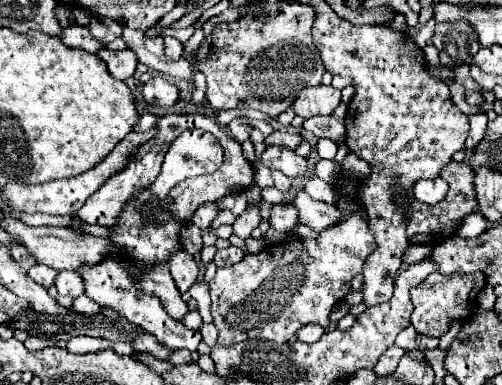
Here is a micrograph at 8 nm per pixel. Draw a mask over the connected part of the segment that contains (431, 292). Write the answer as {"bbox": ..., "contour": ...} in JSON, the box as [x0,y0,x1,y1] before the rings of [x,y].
{"bbox":[412,273,486,337],"contour":[[[432,273],[428,275],[420,285],[412,287],[412,305],[414,305],[414,313],[412,313],[412,325],[420,335],[428,335],[428,337],[442,337],[448,329],[452,321],[466,321],[472,313],[474,313],[474,305],[476,305],[476,297],[482,291],[482,287],[486,285],[486,277],[484,273],[472,273],[472,275],[438,275]]]}

